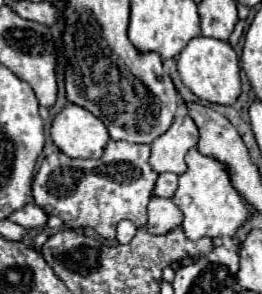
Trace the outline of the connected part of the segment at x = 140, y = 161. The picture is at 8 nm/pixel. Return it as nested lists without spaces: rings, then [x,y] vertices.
[[[110,141],[106,153],[100,159],[72,159],[62,151],[52,153],[42,161],[38,173],[34,175],[32,181],[34,203],[42,207],[48,215],[60,217],[64,225],[70,229],[92,227],[98,235],[112,241],[116,237],[116,225],[122,219],[130,219],[136,227],[144,227],[148,223],[146,207],[148,201],[152,199],[154,179],[158,179],[158,173],[150,167],[148,159],[150,159],[150,145],[134,145],[126,141]]]

